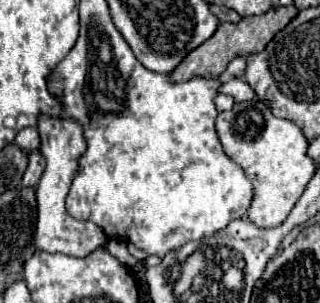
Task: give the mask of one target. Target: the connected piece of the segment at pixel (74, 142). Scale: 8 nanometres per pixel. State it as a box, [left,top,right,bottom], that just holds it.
[35,116,107,258]

